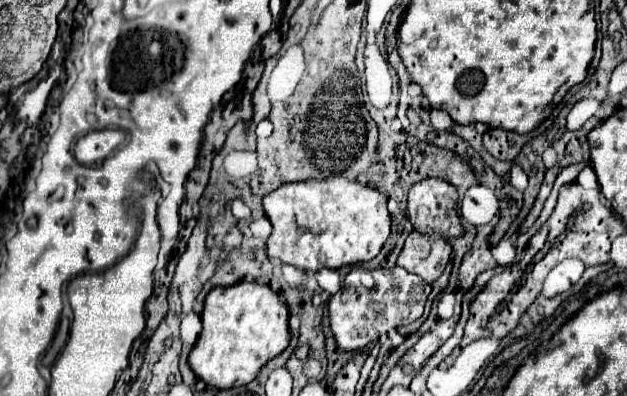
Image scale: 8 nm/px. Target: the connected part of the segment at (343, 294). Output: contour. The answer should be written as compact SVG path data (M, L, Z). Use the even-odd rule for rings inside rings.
M400 266L390 270L354 268L346 276L344 286L328 302L332 334L342 350L348 352L362 350L370 342L376 342L380 334L386 334L392 328L400 328L418 320L424 312L428 294L430 294L430 284L416 274L406 272Z

